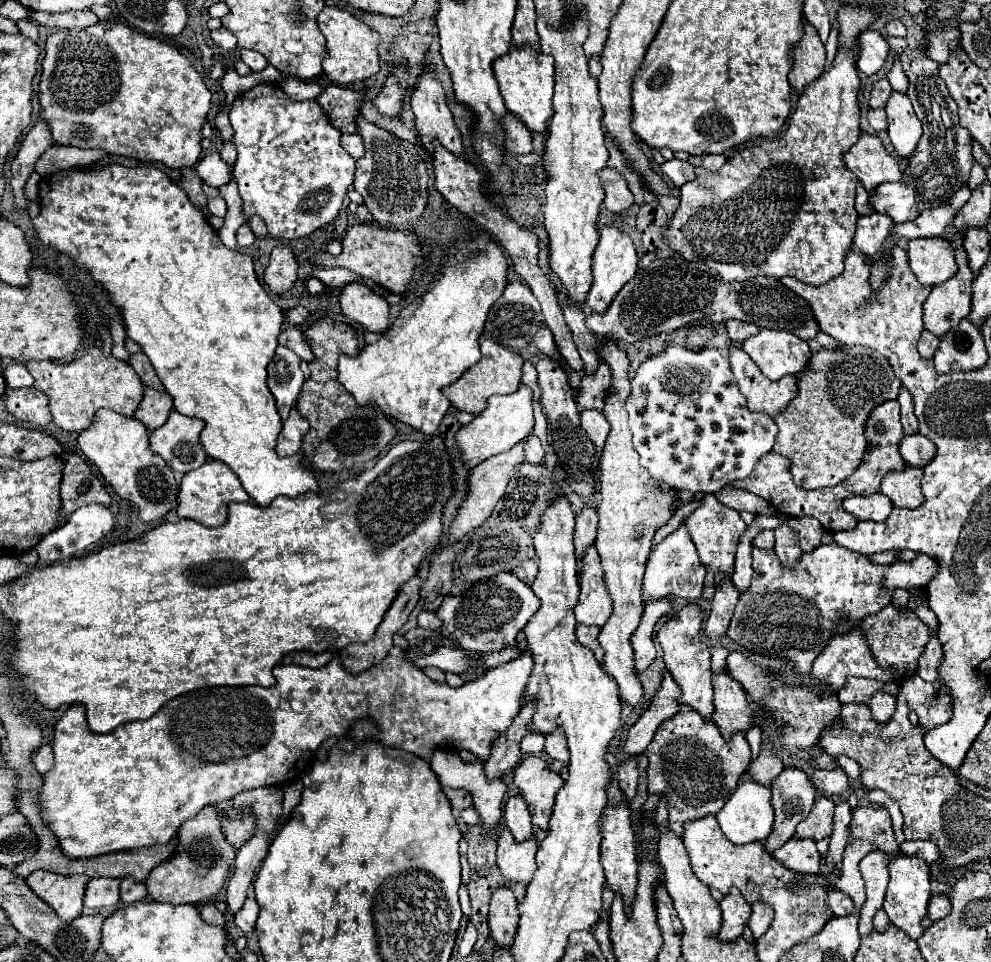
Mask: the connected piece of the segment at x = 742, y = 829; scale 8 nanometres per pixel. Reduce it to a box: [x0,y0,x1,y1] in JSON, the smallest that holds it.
[717,780,773,844]

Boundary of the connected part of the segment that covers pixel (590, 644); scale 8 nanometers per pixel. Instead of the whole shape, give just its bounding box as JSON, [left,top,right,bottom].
[577,624,605,662]

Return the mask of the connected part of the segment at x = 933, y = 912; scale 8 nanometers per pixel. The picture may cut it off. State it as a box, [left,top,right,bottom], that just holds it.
[927,894,951,920]

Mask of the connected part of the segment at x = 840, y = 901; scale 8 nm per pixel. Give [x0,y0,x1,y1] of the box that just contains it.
[827,890,853,916]

